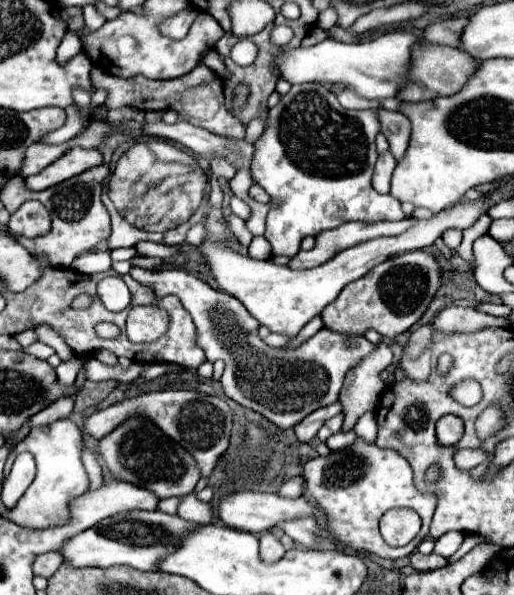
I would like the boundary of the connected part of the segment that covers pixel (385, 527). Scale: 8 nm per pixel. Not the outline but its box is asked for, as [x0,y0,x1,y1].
[381,510,419,546]

